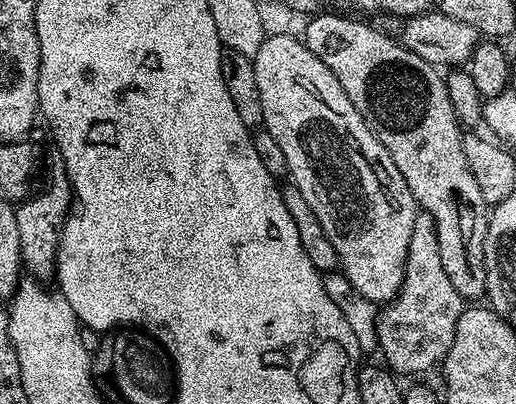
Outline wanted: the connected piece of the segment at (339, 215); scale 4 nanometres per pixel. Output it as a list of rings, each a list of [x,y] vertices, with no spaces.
[[[277,32],[274,36],[273,33],[266,35],[263,46],[259,46],[259,50],[251,59],[255,70],[255,86],[259,86],[259,102],[263,102],[263,118],[265,119],[263,128],[264,131],[271,134],[271,138],[275,138],[275,142],[279,142],[279,150],[283,150],[283,158],[289,167],[288,179],[293,179],[290,180],[292,187],[297,188],[299,194],[303,194],[303,198],[307,198],[311,210],[315,210],[315,218],[319,218],[327,238],[331,238],[331,246],[335,246],[340,271],[345,273],[351,286],[355,286],[355,290],[359,290],[359,294],[363,294],[363,298],[367,298],[379,306],[388,304],[389,301],[397,297],[401,290],[405,263],[407,262],[407,246],[411,246],[411,226],[415,226],[415,218],[419,211],[417,199],[411,194],[403,174],[399,174],[395,162],[391,162],[391,154],[387,154],[383,142],[379,142],[376,134],[369,129],[368,122],[359,114],[359,110],[355,110],[355,106],[351,102],[351,98],[347,98],[343,86],[339,86],[339,78],[335,78],[335,74],[331,74],[331,70],[327,70],[327,66],[323,66],[323,62],[319,62],[319,58],[315,58],[315,54],[311,54],[304,39],[297,37],[296,40],[295,37],[288,36],[285,32]]]

